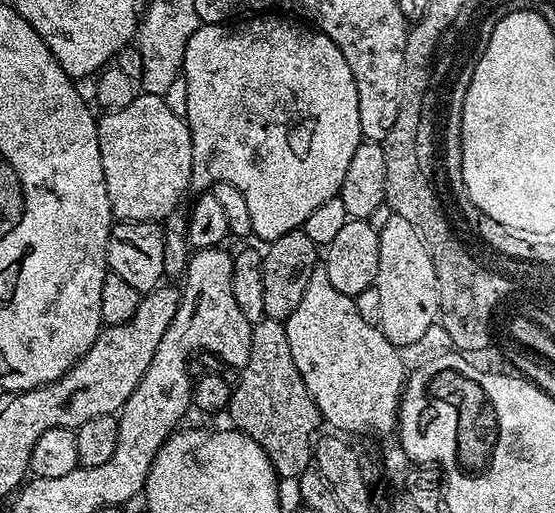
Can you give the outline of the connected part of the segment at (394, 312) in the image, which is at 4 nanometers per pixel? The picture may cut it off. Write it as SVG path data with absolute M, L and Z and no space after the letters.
M395 213L384 227L378 230L380 239L380 267L376 282L380 291L382 309L381 331L395 347L415 345L439 320L442 304L440 287L436 279L436 267L425 243L408 219L400 219Z

